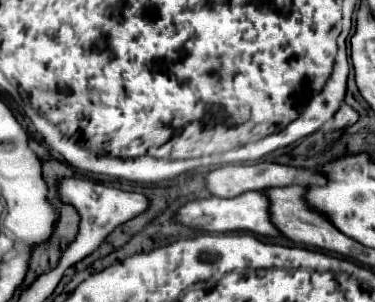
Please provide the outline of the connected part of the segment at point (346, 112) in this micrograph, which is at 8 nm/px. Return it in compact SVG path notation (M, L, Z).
M341 104L339 112L337 112L335 118L333 118L333 128L339 130L339 128L345 128L345 126L351 126L351 124L355 124L357 120L359 120L359 114L357 114L349 104Z

